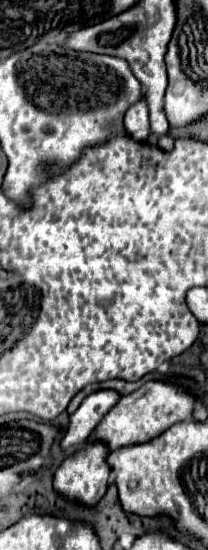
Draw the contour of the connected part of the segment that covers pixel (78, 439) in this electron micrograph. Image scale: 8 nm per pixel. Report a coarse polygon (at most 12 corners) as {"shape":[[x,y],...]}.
{"shape":[[99,389],[71,415],[61,447],[85,443],[121,395]]}

